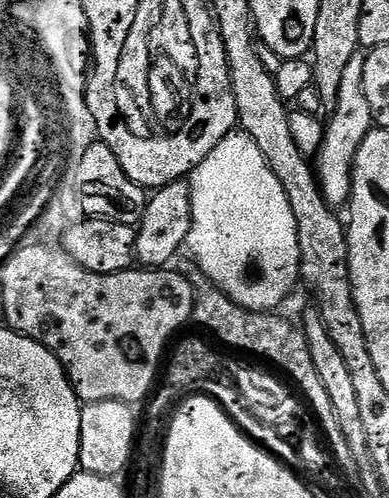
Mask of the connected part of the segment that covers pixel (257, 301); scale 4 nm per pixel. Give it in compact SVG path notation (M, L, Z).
M234 129L189 175L191 223L186 250L195 256L199 270L233 303L254 313L270 313L286 299L300 280L300 240L297 221L281 181L265 163L257 145L243 130Z

